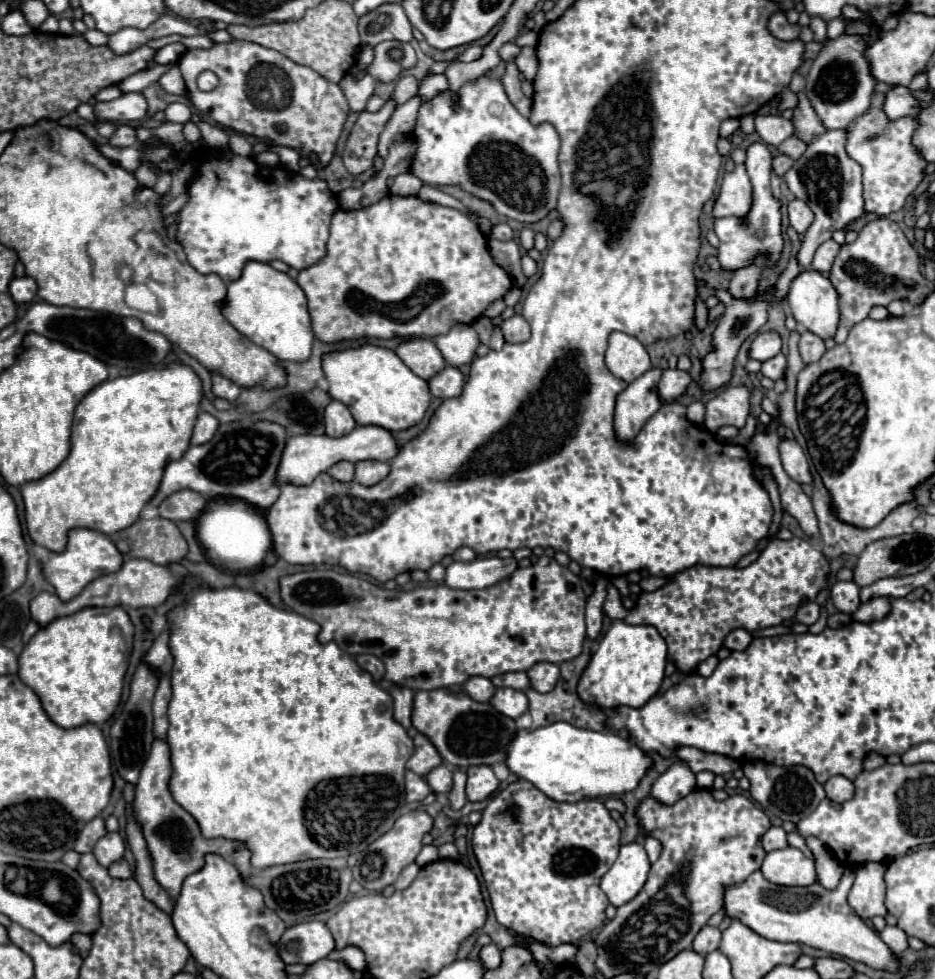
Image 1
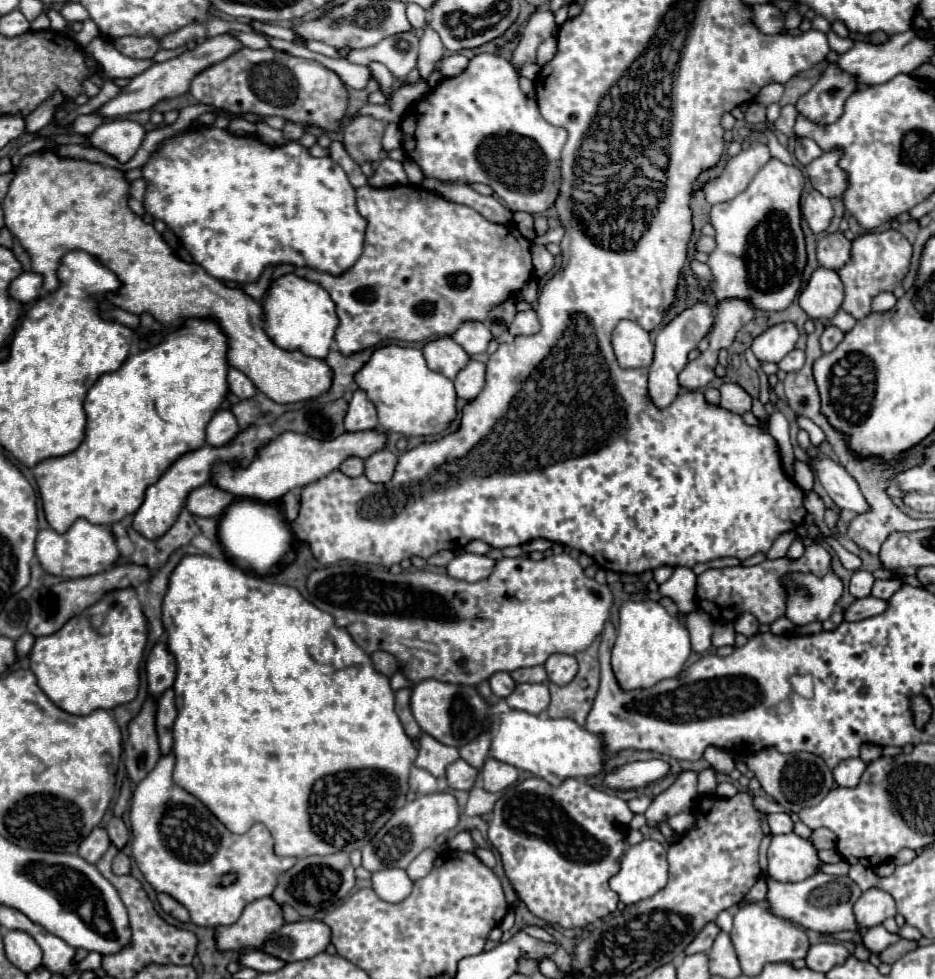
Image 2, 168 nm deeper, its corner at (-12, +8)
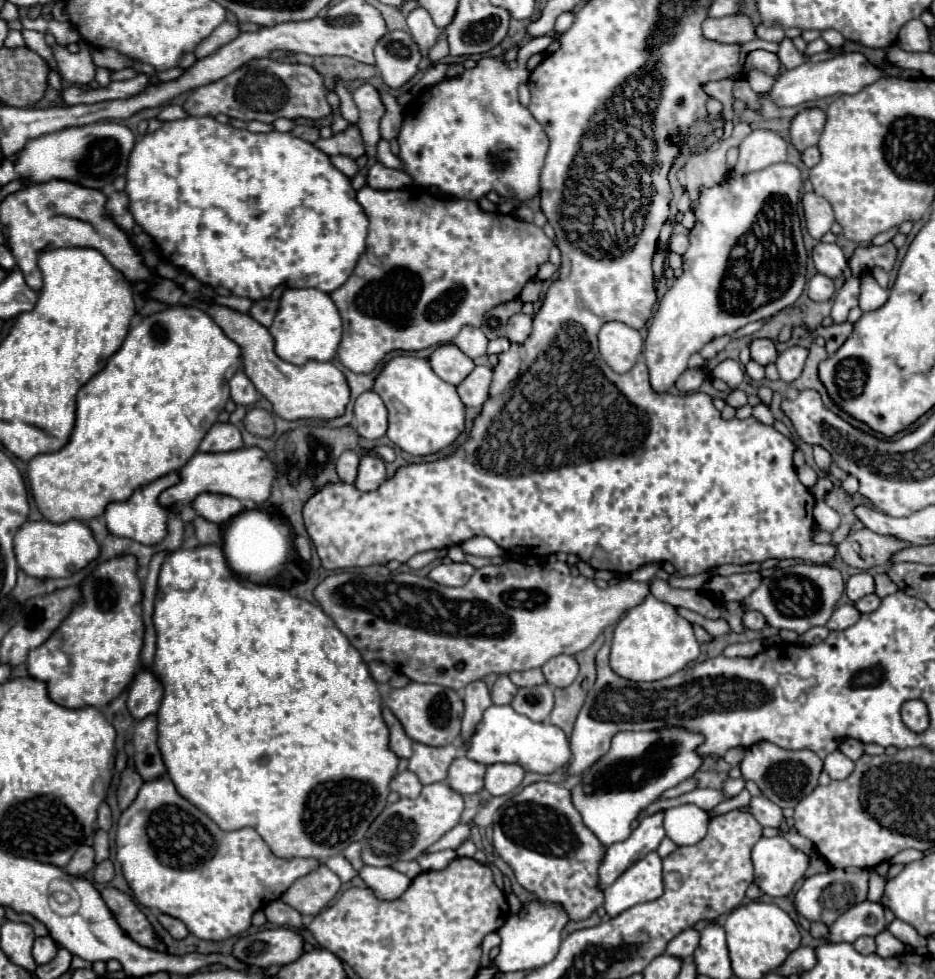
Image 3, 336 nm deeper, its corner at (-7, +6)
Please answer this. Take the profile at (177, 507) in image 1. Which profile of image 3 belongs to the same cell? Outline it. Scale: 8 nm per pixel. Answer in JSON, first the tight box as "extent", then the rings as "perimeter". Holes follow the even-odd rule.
{"extent":[191,493,243,523],"perimeter":[[[201,493],[193,499],[191,507],[195,513],[211,523],[223,523],[243,511],[243,503],[235,497],[225,497],[217,493]]]}

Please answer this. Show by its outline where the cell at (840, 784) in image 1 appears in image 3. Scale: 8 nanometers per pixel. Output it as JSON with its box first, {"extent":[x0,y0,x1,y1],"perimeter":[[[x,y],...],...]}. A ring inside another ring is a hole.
{"extent":[825,751,855,781],"perimeter":[[[833,751],[831,755],[825,757],[825,771],[835,781],[847,779],[849,773],[853,773],[853,769],[855,769],[855,763],[849,761],[849,757],[845,757],[841,751]]]}

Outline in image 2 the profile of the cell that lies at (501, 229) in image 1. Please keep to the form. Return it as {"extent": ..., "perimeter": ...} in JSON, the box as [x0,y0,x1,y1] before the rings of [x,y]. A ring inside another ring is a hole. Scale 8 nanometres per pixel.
{"extent":[514,213,534,239],"perimeter":[[[514,213],[514,225],[528,239],[534,237],[534,217],[530,213]]]}

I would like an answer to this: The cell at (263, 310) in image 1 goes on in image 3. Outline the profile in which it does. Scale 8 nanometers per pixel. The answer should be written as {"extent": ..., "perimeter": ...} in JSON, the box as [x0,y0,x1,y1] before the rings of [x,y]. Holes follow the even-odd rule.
{"extent":[269,289,341,365],"perimeter":[[[285,289],[279,311],[269,327],[269,333],[275,339],[275,353],[293,365],[303,365],[305,361],[331,361],[335,357],[337,345],[341,341],[341,317],[331,297],[319,289]]]}

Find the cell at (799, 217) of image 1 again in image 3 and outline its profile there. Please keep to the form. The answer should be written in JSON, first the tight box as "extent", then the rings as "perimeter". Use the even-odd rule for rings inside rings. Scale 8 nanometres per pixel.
{"extent":[801,193,835,239],"perimeter":[[[805,193],[801,203],[803,203],[803,213],[805,213],[805,223],[807,223],[809,235],[813,239],[821,239],[835,221],[829,201],[825,201],[823,197],[819,197],[815,193]]]}

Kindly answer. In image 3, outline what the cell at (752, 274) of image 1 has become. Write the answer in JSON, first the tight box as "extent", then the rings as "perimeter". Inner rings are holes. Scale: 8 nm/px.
{"extent":[675,367,709,393],"perimeter":[[[699,367],[699,369],[687,369],[675,383],[675,387],[681,391],[681,393],[693,393],[701,387],[701,383],[705,381],[705,377],[709,375],[707,367]]]}

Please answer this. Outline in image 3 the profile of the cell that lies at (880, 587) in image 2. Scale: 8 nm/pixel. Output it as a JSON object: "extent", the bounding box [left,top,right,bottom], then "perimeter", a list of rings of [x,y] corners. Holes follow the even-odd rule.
{"extent":[855,593,881,613],"perimeter":[[[869,593],[869,595],[865,595],[863,599],[859,599],[859,601],[855,603],[855,607],[857,607],[861,613],[871,613],[871,611],[875,611],[879,605],[881,605],[881,599],[879,599],[875,593]]]}

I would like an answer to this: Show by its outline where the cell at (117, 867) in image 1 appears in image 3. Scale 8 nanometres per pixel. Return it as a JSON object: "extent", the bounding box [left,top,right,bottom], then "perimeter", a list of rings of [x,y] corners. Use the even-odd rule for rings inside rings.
{"extent":[93,859,115,883],"perimeter":[[[109,859],[95,867],[95,875],[93,875],[95,883],[109,883],[113,877],[115,877],[115,867],[113,867],[113,863]]]}

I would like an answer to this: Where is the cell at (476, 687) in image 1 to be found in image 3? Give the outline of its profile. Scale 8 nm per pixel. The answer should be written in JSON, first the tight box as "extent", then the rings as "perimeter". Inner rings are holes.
{"extent":[491,675,517,705],"perimeter":[[[501,675],[491,689],[491,699],[495,705],[507,705],[507,703],[511,703],[513,693],[517,693],[517,687],[511,683],[511,679],[507,675]]]}

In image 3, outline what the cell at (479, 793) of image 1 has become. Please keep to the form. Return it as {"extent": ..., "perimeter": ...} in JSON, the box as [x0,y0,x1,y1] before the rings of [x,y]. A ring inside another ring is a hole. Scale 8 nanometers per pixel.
{"extent":[485,763,525,795],"perimeter":[[[493,763],[485,773],[485,789],[491,795],[507,795],[515,787],[519,787],[525,771],[519,765],[509,763]]]}

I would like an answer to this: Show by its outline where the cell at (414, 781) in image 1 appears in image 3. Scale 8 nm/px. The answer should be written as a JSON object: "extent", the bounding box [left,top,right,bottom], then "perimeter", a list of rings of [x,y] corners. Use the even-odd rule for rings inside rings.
{"extent":[391,771,423,799],"perimeter":[[[401,771],[391,781],[391,791],[397,791],[401,797],[409,797],[409,799],[419,797],[421,789],[423,789],[423,783],[411,771]]]}

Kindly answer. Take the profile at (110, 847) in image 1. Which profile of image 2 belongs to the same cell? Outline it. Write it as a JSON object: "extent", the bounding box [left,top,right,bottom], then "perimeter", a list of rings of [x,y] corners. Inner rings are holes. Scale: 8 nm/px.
{"extent":[106,815,128,849],"perimeter":[[[110,815],[108,823],[106,823],[106,831],[108,831],[108,835],[110,835],[110,841],[112,841],[116,847],[122,849],[122,847],[126,845],[126,841],[128,841],[128,829],[126,829],[126,825],[124,825],[124,821],[122,821],[120,817]]]}

